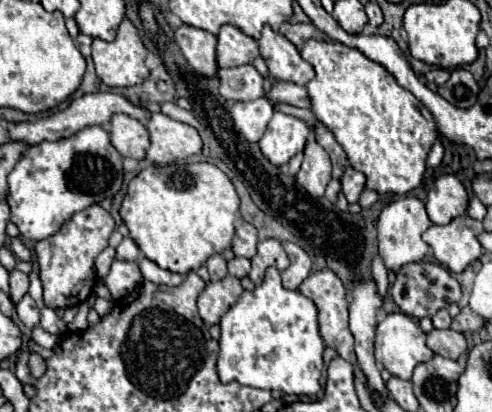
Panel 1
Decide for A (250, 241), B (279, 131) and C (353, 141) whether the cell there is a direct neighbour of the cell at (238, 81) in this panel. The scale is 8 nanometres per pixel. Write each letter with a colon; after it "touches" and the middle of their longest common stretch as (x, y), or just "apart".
A: apart
B: apart
C: apart

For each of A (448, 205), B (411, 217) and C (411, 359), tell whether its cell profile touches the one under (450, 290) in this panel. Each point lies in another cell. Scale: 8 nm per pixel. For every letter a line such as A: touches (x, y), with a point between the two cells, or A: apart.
A: apart
B: touches (410, 262)
C: touches (407, 314)

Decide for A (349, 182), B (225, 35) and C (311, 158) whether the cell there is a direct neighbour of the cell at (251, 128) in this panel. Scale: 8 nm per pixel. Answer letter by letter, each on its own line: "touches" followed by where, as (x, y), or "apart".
A: apart
B: apart
C: apart

